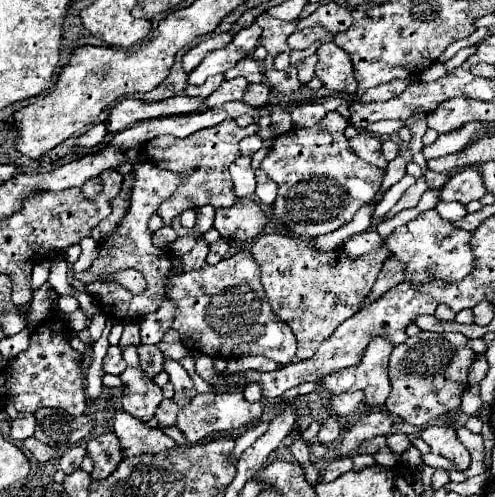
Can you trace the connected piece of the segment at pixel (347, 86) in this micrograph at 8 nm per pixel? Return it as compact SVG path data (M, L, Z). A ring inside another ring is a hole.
M334 41L322 43L316 51L316 75L322 79L324 87L332 93L356 93L356 79L352 73L352 61L344 49L340 49Z

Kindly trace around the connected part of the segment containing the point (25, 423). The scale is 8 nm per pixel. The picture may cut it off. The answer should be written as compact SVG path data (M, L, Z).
M30 413L18 415L16 419L10 421L10 437L14 441L24 441L34 435L34 425L36 425L34 415L30 415Z

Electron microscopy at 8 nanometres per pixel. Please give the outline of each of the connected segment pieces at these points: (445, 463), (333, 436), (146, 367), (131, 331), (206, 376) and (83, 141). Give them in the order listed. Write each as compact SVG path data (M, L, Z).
M426 453L426 455L422 455L420 459L422 459L422 463L424 463L424 465L436 467L436 469L438 469L438 467L442 467L442 469L448 469L448 471L450 471L450 469L454 469L454 467L452 467L452 463L450 463L448 459L444 459L444 457L438 457L438 455L434 455L434 453Z
M328 415L328 419L322 423L320 427L320 433L318 433L318 441L320 443L334 443L338 437L340 437L340 431L342 431L342 423L336 415Z
M138 345L138 355L140 355L140 369L146 379L154 379L162 371L164 355L156 345Z
M124 321L124 333L120 339L120 349L128 345L138 345L140 343L140 327L138 321Z
M196 355L196 373L204 379L204 381L212 381L212 377L220 375L216 369L214 369L214 357L208 357L208 355Z
M98 123L90 131L86 131L84 135L78 135L76 137L76 145L84 147L84 149L94 149L94 147L102 145L102 141L106 139L106 135L108 135L106 123Z

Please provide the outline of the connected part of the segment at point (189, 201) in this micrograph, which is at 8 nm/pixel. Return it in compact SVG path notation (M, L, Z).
M226 119L216 127L200 129L184 139L172 135L160 135L148 141L148 149L144 149L144 161L150 161L160 169L170 169L186 175L186 181L176 189L176 193L168 199L168 203L162 203L158 207L158 215L162 217L164 225L172 225L172 219L186 209L198 209L202 205L230 207L236 201L228 167L230 163L234 163L234 159L240 157L238 143L256 131L258 131L256 123L248 127L238 127L234 119Z

